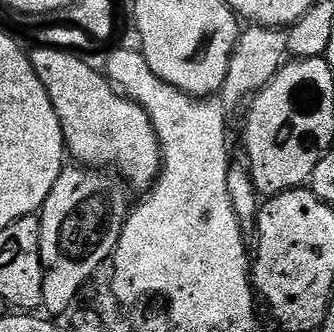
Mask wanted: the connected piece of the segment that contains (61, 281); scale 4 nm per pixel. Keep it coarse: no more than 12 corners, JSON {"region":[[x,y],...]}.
{"region":[[64,168],[38,214],[43,309],[63,313],[115,256],[133,201]]}

